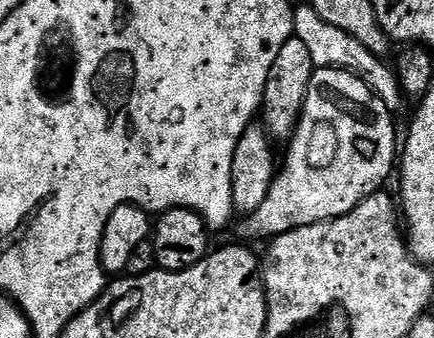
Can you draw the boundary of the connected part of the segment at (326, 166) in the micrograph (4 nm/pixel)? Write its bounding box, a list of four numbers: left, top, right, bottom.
[238,67,400,241]

